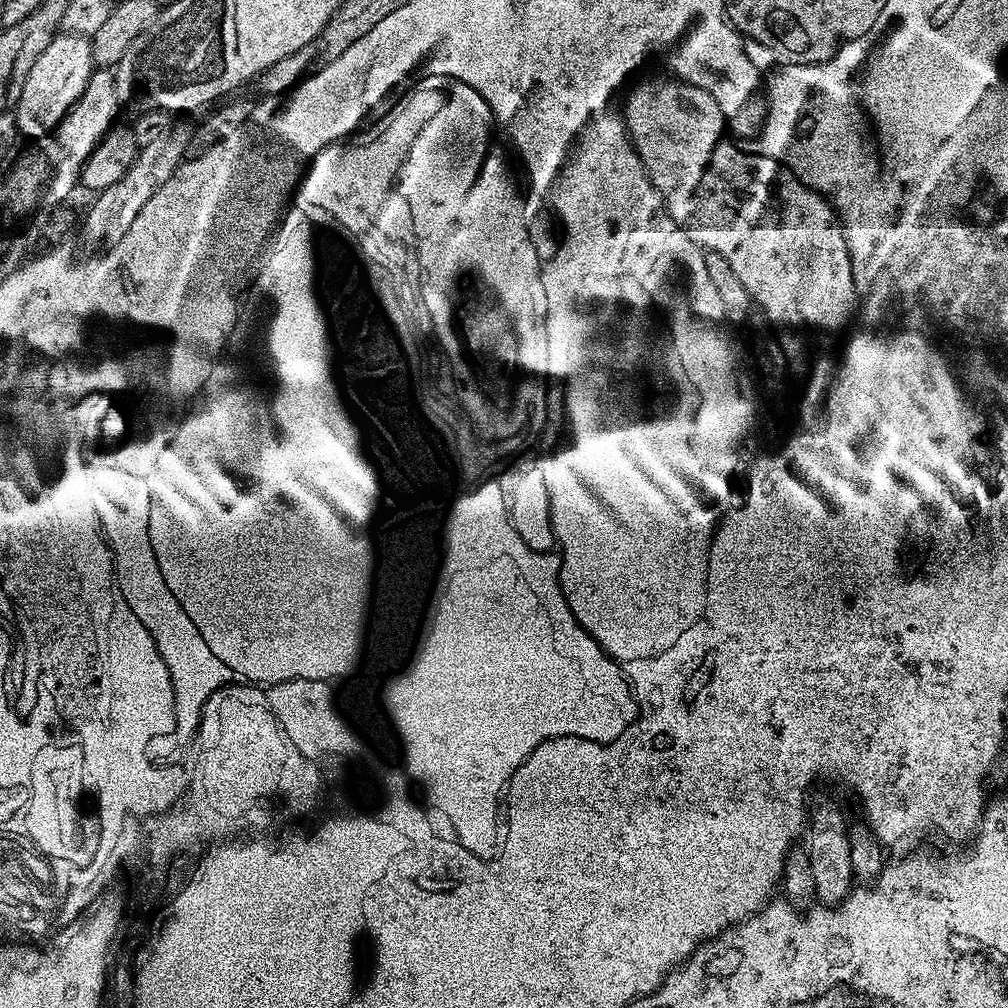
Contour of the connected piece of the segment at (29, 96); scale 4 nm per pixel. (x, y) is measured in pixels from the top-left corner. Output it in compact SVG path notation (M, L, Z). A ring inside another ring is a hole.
M64 32L57 34L50 46L38 54L38 62L30 69L30 78L26 78L26 86L22 86L22 98L18 98L14 109L21 137L39 138L54 131L61 118L79 102L94 71L91 44L87 36Z

